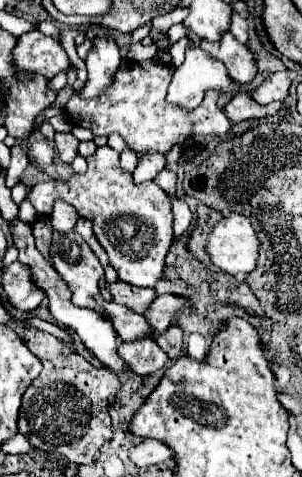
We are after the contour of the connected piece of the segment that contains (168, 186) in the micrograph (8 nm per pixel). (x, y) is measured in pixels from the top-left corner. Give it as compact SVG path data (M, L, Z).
M163 168L155 178L153 178L153 182L155 184L159 184L165 192L169 192L169 194L175 194L175 182L177 182L177 174L175 174L175 170L171 170L171 168Z

